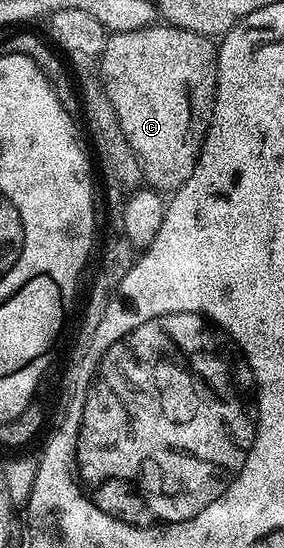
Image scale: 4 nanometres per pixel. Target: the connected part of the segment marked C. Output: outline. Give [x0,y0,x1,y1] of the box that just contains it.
[98,25,217,193]

